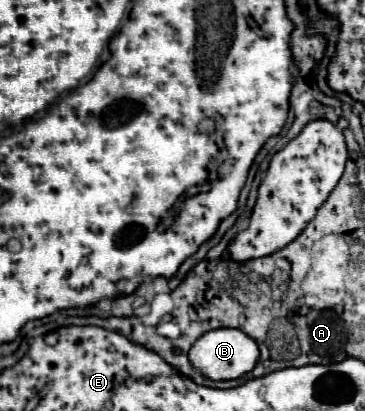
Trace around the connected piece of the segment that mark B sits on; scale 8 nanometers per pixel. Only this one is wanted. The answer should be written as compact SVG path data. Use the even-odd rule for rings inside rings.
M218 328L218 330L210 330L204 336L200 336L194 342L188 358L194 364L194 368L202 370L208 378L212 378L212 380L232 380L232 378L240 378L240 376L254 370L254 366L260 358L260 350L256 346L256 340L250 338L248 334L244 334L242 330L238 330L238 328Z

